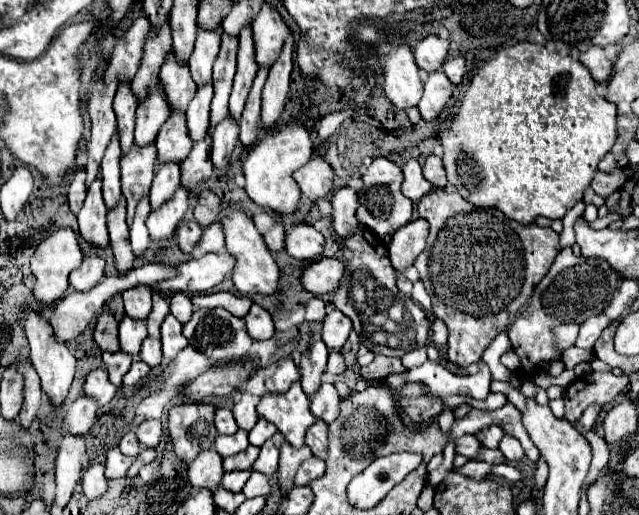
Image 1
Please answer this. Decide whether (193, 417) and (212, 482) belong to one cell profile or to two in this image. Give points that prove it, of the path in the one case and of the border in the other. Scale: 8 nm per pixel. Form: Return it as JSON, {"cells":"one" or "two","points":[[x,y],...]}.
{"cells":"two","points":[[188,463],[191,463],[193,460],[195,460],[195,458],[200,453],[202,453],[203,450],[214,449]]}

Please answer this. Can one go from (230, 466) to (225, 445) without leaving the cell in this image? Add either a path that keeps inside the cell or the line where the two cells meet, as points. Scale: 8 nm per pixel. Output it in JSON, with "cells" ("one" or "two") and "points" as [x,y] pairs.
{"cells":"two","points":[[224,457],[239,454],[239,452],[247,450],[247,448],[250,445]]}

